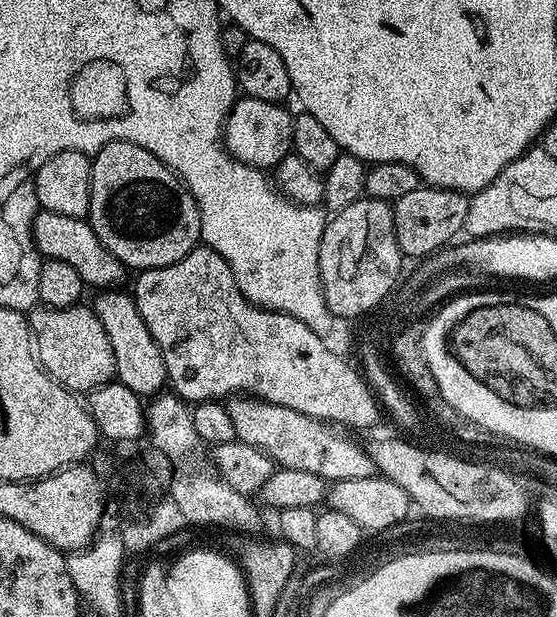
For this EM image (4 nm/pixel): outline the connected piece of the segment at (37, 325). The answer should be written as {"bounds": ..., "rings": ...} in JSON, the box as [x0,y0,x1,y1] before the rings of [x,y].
{"bounds":[29,304,115,396],"rings":[[[80,304],[64,310],[50,310],[40,305],[30,311],[29,325],[39,365],[66,390],[83,396],[115,378],[113,347],[90,305]]]}

